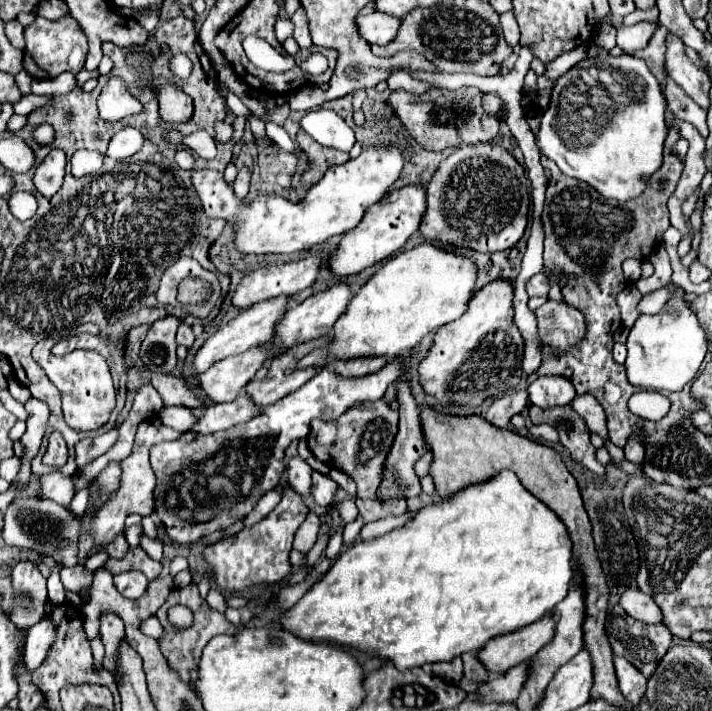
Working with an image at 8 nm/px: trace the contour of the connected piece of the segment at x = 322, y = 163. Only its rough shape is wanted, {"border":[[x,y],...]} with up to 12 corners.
{"border":[[301,129],[297,143],[309,157],[301,175],[315,185],[330,165],[349,161],[349,153],[323,147]]}

